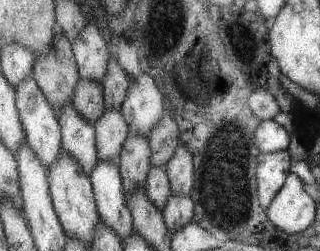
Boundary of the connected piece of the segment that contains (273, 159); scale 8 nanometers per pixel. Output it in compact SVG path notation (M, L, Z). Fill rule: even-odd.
M288 150L261 152L257 168L258 193L261 204L268 208L272 205L280 189L284 187L288 176L291 174L292 157Z

